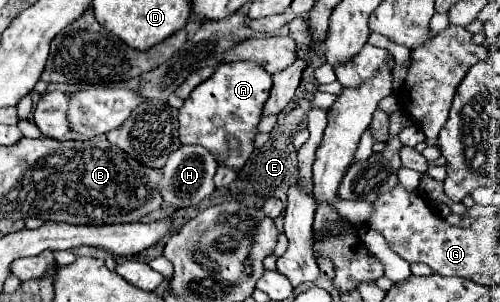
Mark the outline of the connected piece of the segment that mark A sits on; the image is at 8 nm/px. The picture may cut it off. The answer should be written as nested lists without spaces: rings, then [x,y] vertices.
[[[243,60],[221,64],[215,74],[199,84],[179,110],[179,140],[181,144],[205,146],[219,164],[241,168],[253,152],[255,126],[261,120],[263,104],[269,98],[271,76],[263,66]]]

